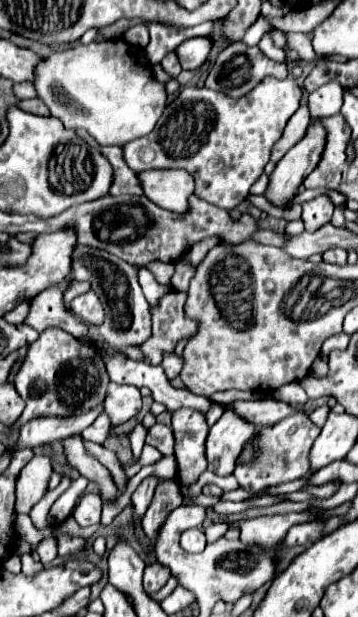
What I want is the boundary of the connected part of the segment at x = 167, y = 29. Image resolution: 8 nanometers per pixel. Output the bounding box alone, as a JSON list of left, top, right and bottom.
[145,20,220,66]

